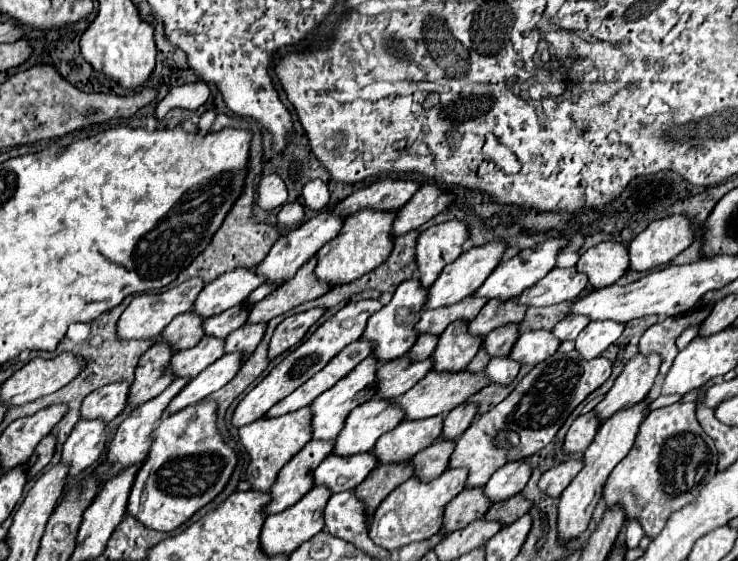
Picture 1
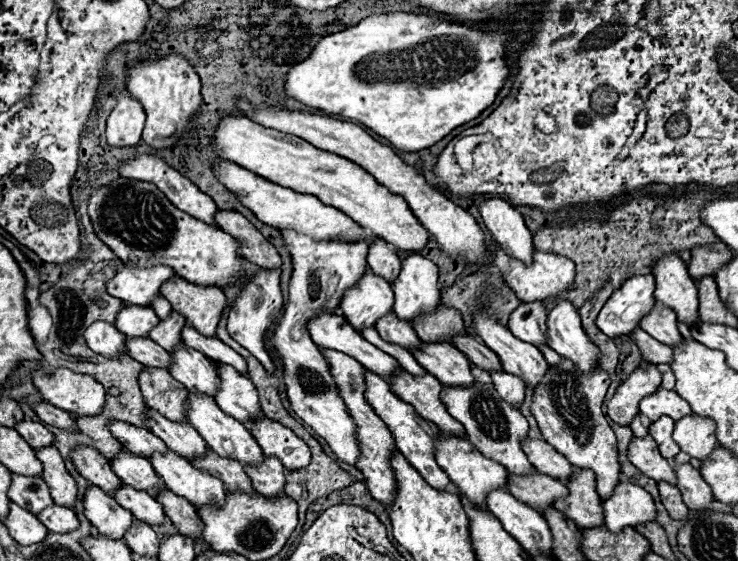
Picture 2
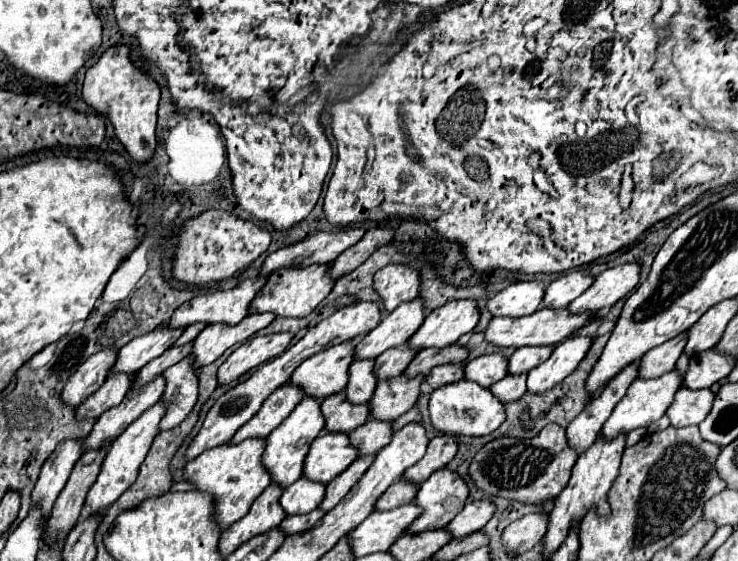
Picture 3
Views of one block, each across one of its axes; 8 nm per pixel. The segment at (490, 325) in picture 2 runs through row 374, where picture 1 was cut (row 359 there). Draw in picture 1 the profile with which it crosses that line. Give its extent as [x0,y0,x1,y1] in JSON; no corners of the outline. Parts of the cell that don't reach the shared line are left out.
[510,330,560,366]

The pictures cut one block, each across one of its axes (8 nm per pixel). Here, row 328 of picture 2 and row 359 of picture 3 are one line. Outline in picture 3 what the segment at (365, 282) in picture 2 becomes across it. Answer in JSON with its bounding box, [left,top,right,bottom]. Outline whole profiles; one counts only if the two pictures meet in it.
[356,296,424,360]

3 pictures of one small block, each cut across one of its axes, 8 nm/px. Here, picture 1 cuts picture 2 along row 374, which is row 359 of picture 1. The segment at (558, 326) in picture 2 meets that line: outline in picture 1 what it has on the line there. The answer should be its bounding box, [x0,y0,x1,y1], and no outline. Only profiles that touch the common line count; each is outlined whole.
[576,322,624,358]

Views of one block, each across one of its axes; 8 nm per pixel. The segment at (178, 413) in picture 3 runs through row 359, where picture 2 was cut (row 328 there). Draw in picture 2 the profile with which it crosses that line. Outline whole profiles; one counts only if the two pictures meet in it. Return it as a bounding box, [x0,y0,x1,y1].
[182,326,248,374]

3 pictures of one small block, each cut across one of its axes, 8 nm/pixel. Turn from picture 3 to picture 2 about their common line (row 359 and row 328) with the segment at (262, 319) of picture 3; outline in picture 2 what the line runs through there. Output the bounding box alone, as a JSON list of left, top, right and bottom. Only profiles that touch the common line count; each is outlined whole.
[162,278,228,338]

